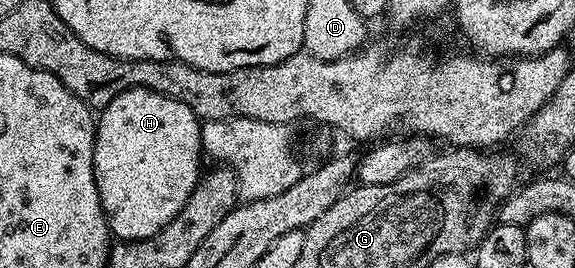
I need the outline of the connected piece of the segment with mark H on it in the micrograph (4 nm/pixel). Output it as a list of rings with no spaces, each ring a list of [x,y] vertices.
[[[133,87],[101,108],[94,133],[94,180],[111,236],[125,241],[147,239],[160,233],[160,229],[164,229],[164,225],[168,225],[189,201],[203,170],[202,159],[202,123],[188,105],[143,87]]]

